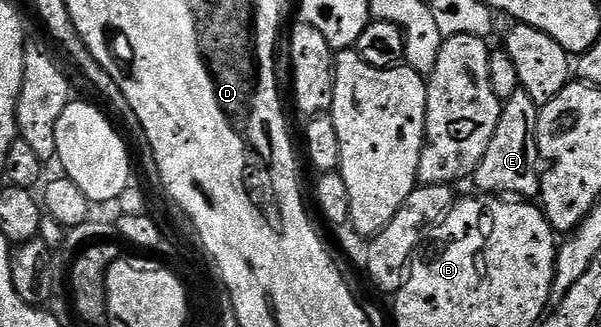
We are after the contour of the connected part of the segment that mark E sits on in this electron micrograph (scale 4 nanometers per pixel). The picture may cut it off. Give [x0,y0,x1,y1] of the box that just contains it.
[471,92,541,200]

